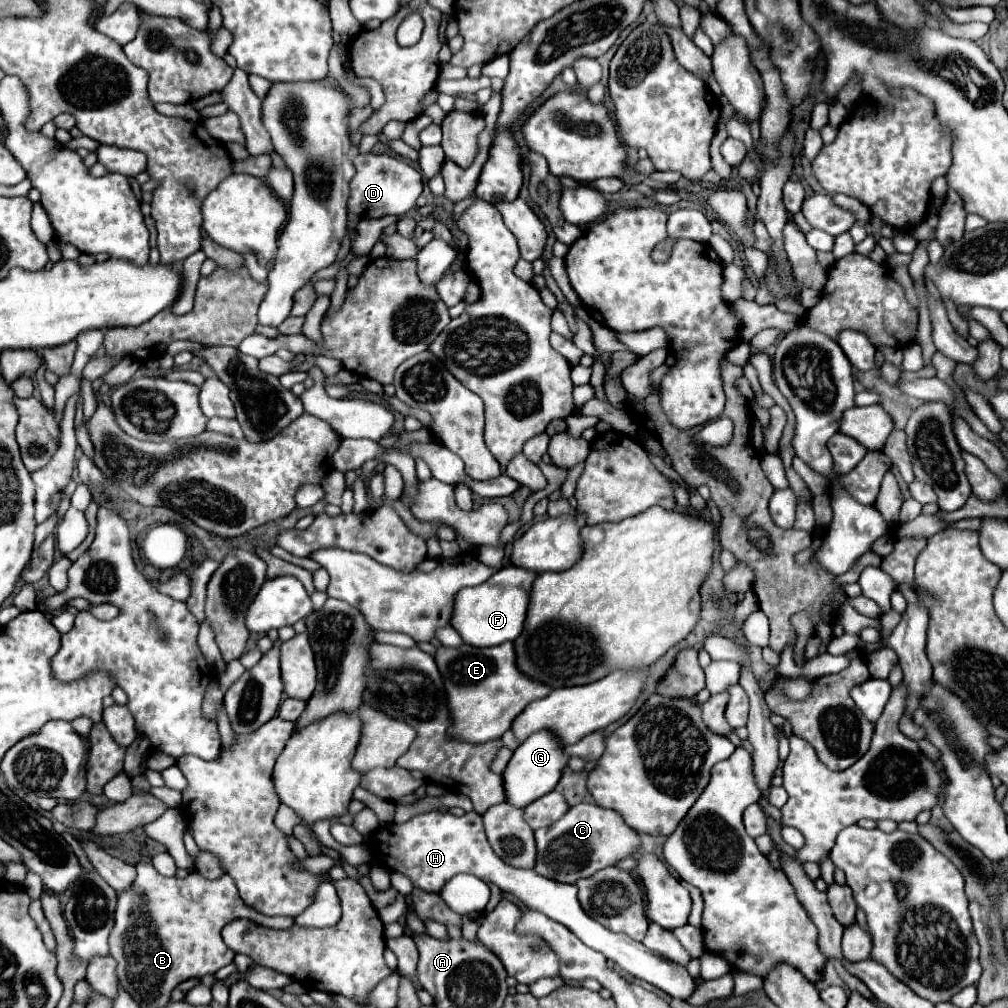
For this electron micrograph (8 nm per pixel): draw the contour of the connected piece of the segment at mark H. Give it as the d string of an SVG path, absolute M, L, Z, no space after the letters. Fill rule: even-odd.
M441 811L421 813L403 825L381 827L377 833L371 835L369 847L375 855L375 859L379 855L381 863L385 863L389 869L395 869L399 873L409 875L413 885L427 891L427 893L439 893L441 887L457 873L477 875L479 879L491 881L493 885L497 885L501 891L515 895L527 907L539 909L549 919L565 925L579 939L583 939L591 949L597 949L607 959L611 959L615 965L625 969L629 975L655 985L657 989L665 991L667 995L685 1001L695 989L693 977L685 971L685 967L681 967L681 965L677 965L677 963L673 963L657 953L651 953L643 943L637 943L623 933L613 933L613 931L605 929L603 925L599 925L595 919L587 917L577 901L577 885L563 885L563 883L551 881L547 877L539 877L531 869L515 869L515 867L505 865L493 853L487 837L485 837L485 831L483 831L481 815L475 811L465 813L463 817L455 817L455 815L441 813Z

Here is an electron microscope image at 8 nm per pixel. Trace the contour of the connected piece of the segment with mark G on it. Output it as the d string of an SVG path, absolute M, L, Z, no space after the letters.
M547 731L533 733L527 741L519 745L519 749L513 751L513 757L507 763L507 769L503 773L503 789L507 793L507 803L523 809L531 801L553 791L565 765L567 765L567 757L563 755L563 749L553 737L553 733L547 733Z

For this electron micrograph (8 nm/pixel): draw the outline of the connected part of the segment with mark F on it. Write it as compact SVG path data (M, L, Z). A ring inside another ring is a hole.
M503 567L493 577L477 587L461 589L453 599L451 625L461 635L463 643L471 647L493 647L505 641L515 641L523 629L529 591L535 581L535 573L519 567Z

